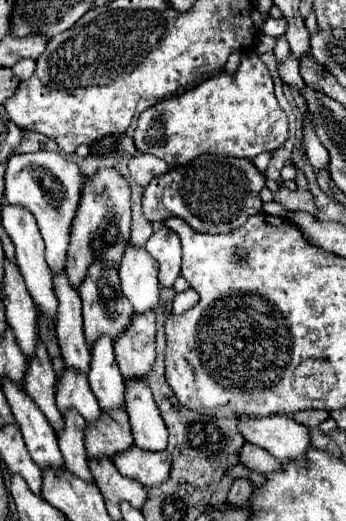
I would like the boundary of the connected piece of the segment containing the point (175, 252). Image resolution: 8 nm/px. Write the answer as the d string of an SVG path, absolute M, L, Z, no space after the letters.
M159 227L145 243L145 249L159 261L159 283L165 287L173 287L181 269L179 237L171 229Z

